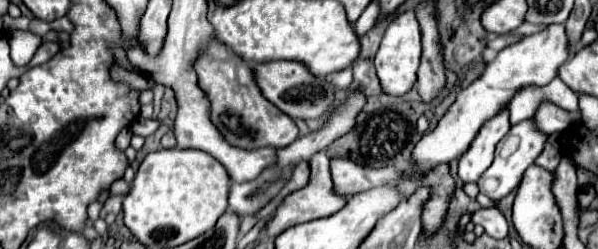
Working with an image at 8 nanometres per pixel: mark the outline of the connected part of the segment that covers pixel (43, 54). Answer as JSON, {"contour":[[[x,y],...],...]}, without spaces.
{"contour":[[[43,42],[43,44],[41,44],[41,48],[35,52],[33,60],[31,60],[27,66],[37,66],[37,64],[43,64],[43,62],[51,60],[51,58],[53,58],[59,50],[61,50],[59,42]]]}

